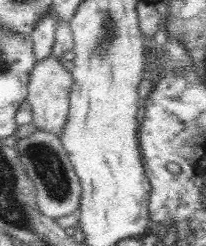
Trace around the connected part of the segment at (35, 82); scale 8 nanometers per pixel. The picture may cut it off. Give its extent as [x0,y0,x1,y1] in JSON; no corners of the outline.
[27,55,73,135]

